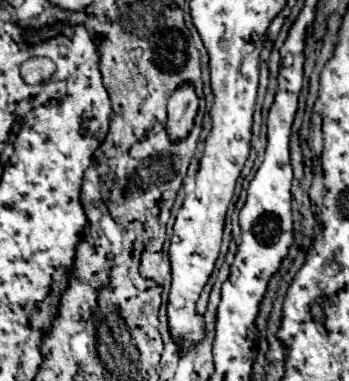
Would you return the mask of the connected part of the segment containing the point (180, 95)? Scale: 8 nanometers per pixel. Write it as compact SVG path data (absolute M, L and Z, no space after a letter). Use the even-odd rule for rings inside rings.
M179 87L171 95L167 105L167 133L173 143L183 141L189 135L197 107L199 107L199 99L193 87Z

